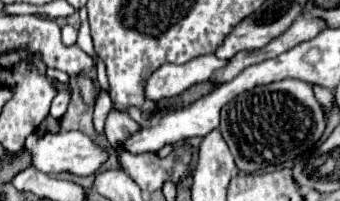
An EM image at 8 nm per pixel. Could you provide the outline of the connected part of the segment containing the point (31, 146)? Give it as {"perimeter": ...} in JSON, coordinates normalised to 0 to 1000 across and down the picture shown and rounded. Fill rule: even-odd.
{"perimeter":[[[176,652],[176,662],[135,662],[135,672],[94,662],[94,672],[82,672],[82,692],[71,711],[71,751],[88,771],[94,831],[106,831],[124,861],[206,851],[218,871],[247,881],[247,871],[282,861],[282,841],[312,801],[306,741],[276,721],[276,701],[235,652],[200,652],[200,662]]]}

